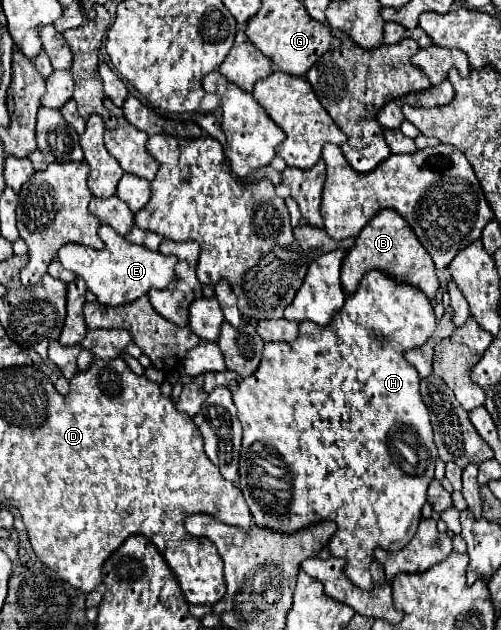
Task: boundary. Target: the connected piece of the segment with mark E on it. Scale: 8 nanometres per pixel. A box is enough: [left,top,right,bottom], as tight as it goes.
[58,225,176,307]

